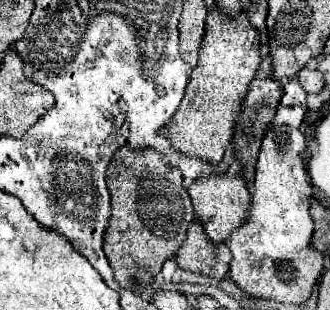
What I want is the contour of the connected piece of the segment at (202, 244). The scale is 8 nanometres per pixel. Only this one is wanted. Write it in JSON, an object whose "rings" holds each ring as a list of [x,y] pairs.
{"rings":[[[193,221],[175,261],[181,269],[203,273],[207,277],[221,281],[229,273],[229,247],[225,243],[209,243],[201,223]]]}

